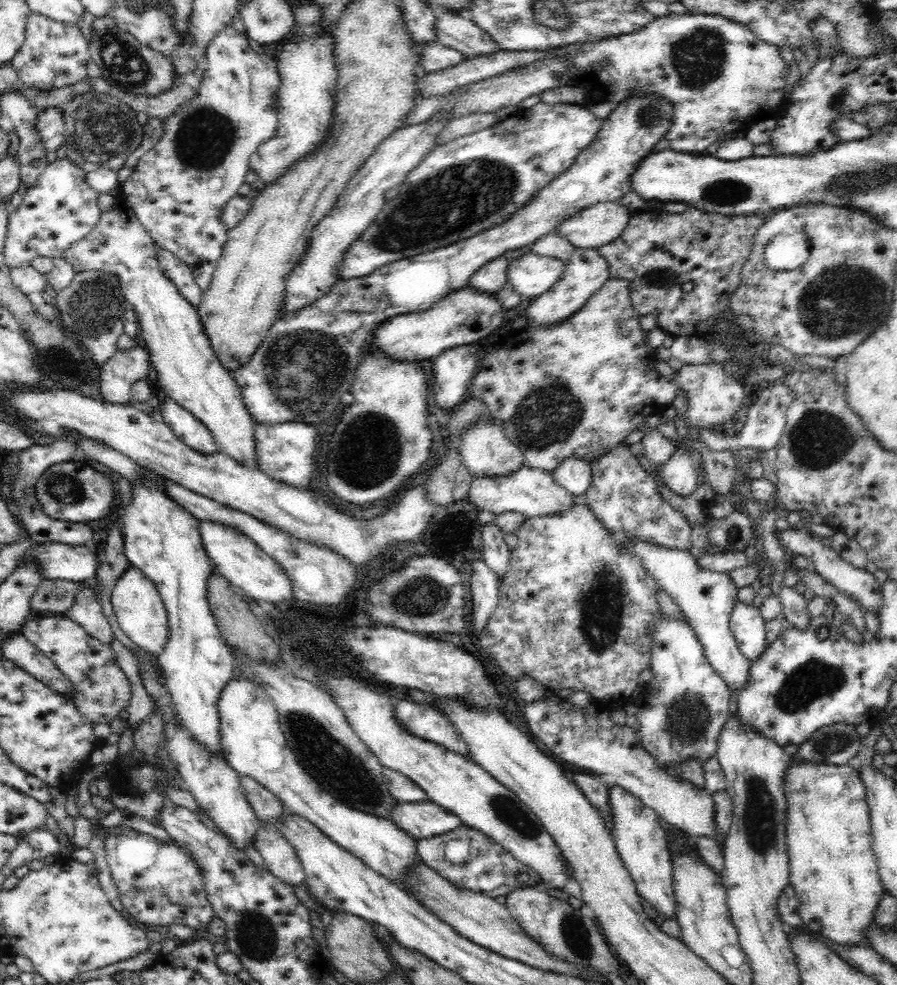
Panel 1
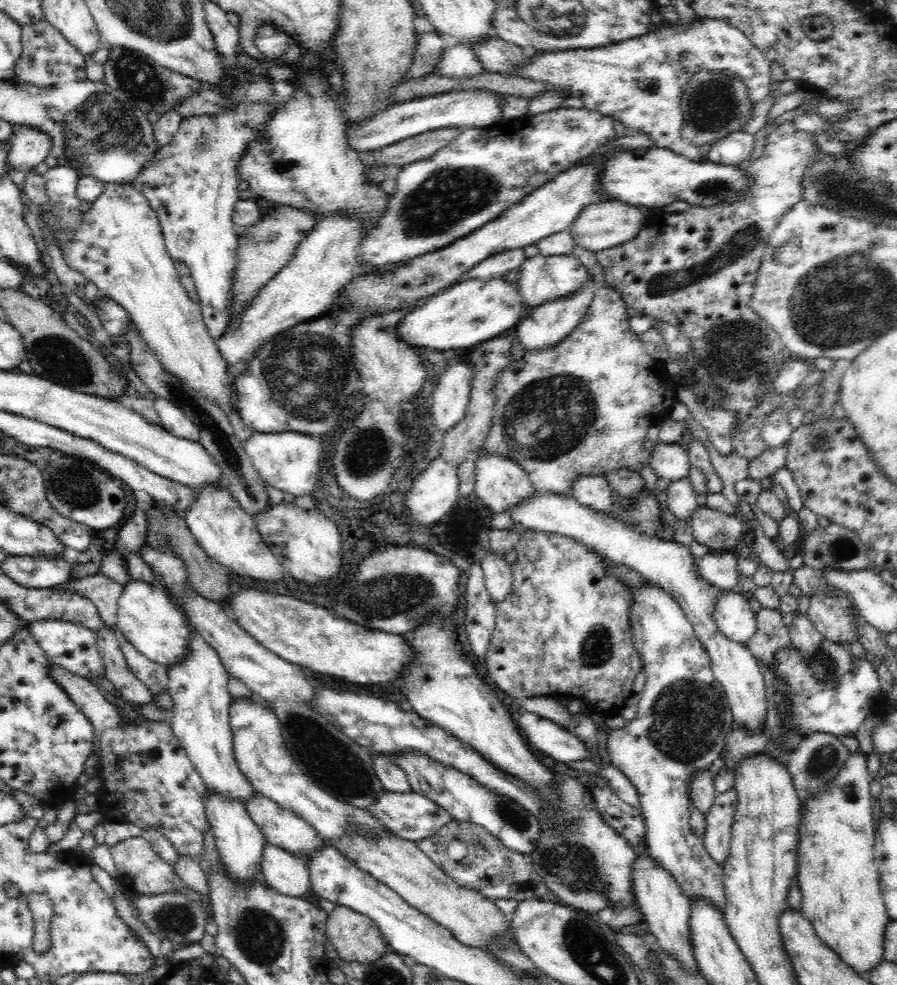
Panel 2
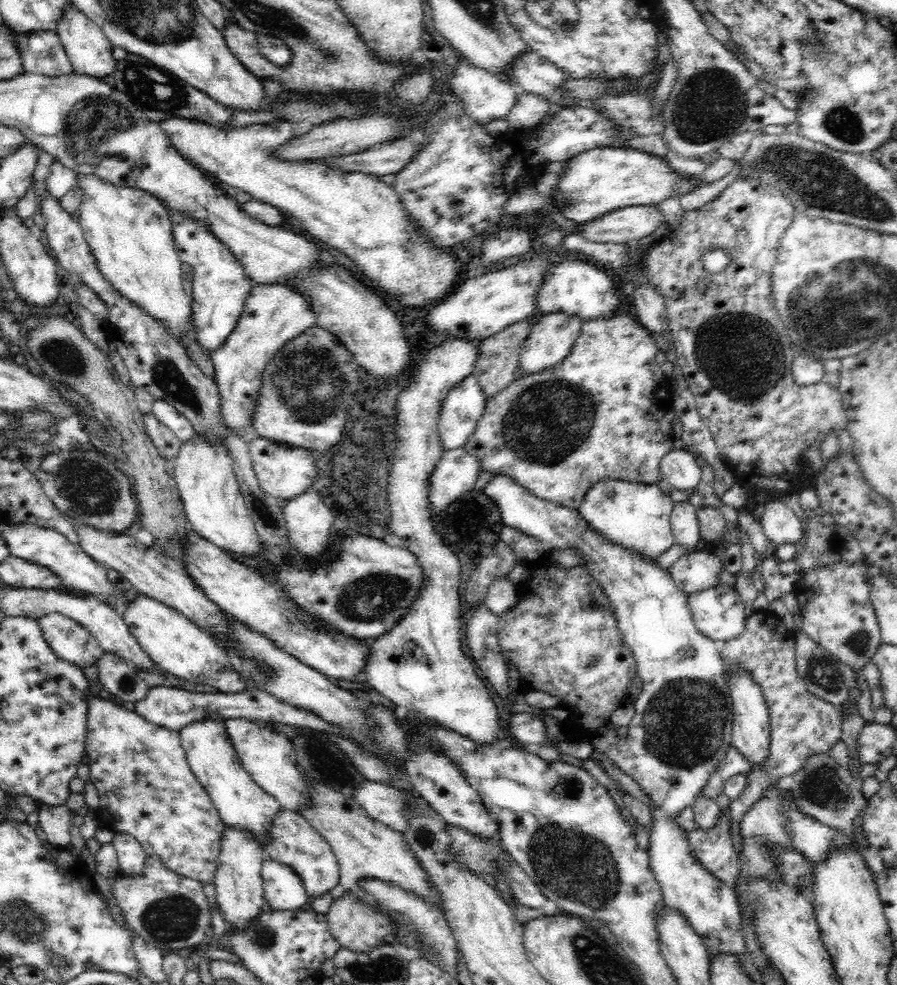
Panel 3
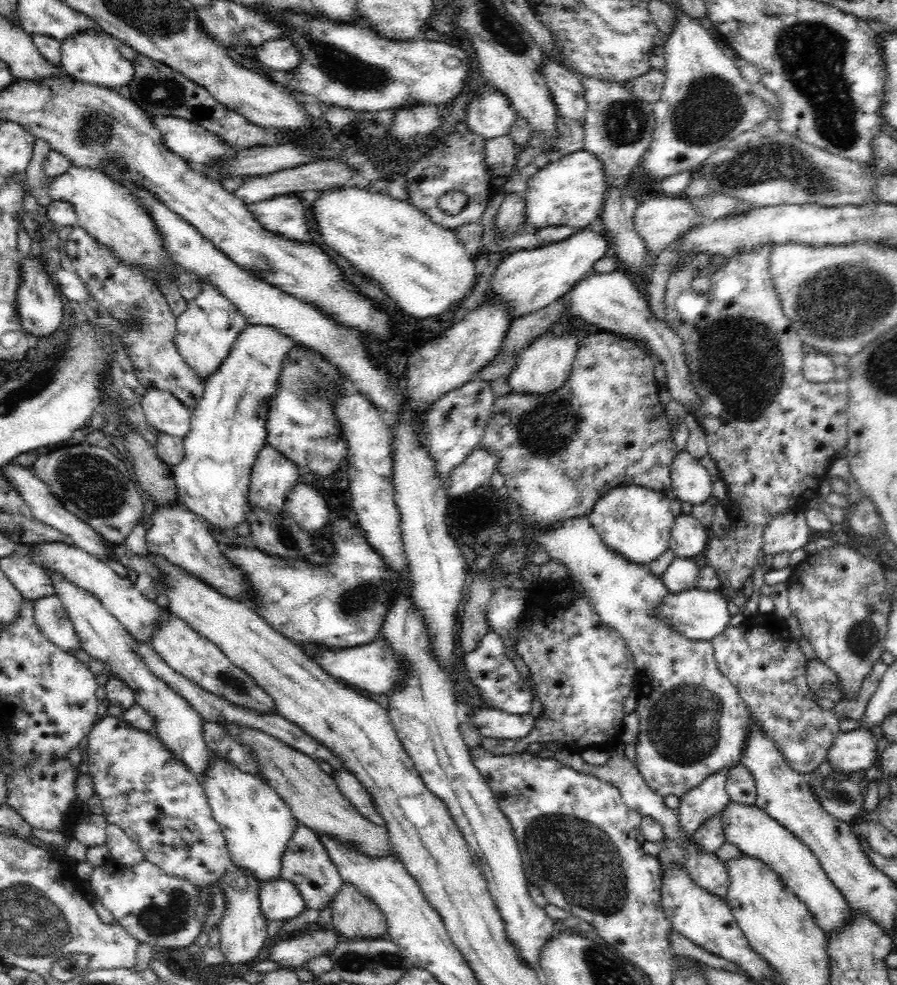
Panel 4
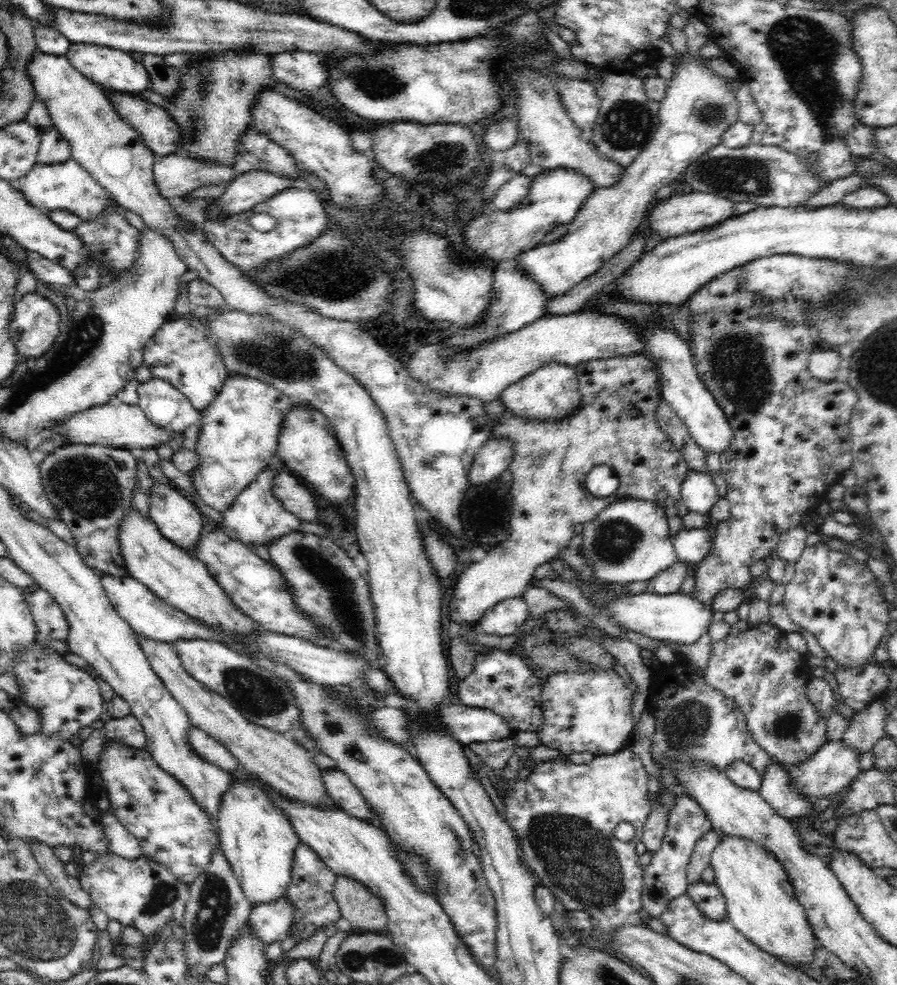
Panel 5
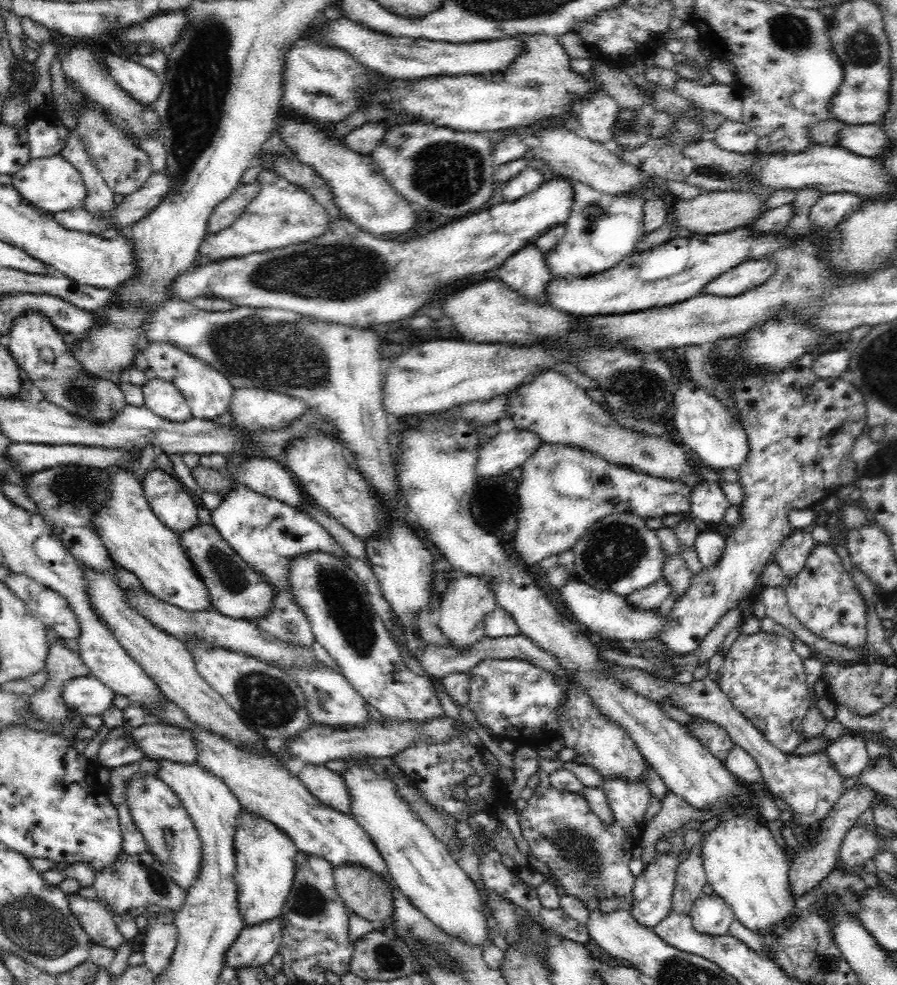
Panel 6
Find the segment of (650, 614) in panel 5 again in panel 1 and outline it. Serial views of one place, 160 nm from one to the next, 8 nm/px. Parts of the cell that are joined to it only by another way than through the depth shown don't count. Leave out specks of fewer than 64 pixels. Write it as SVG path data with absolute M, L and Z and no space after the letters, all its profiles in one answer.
M737 602L729 620L735 642L740 653L750 662L762 656L767 645L765 624L762 613L753 605Z

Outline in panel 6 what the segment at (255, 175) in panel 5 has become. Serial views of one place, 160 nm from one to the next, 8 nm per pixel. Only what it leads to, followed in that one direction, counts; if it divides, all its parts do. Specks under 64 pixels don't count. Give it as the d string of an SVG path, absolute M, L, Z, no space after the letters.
M259 180L252 183L240 183L228 198L215 206L208 222L207 233L216 233L229 228L257 197L261 186Z

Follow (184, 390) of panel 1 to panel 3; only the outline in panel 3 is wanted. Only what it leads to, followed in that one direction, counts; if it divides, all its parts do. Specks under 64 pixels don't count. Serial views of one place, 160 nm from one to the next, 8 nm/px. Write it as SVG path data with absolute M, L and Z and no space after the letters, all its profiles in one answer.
M77 175L76 185L83 190L84 198L84 202L79 206L78 222L84 240L88 243L88 249L94 257L94 263L98 265L98 271L108 281L108 285L120 296L132 302L132 305L140 307L144 313L156 319L170 337L180 342L184 350L186 350L182 343L184 339L192 339L197 343L193 326L192 297L183 289L182 261L178 258L176 247L173 245L169 214L166 213L161 200L145 190L130 186L114 186L94 175Z

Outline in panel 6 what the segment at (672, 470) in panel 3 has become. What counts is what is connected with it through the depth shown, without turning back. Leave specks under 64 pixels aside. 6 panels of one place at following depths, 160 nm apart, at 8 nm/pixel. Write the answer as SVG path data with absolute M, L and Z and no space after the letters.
M700 480L690 490L690 513L707 523L723 521L724 511L729 506L724 492L716 481Z

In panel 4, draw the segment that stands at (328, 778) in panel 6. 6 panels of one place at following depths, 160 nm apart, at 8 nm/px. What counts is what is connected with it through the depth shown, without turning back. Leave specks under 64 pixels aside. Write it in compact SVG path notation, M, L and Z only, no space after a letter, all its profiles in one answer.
M342 770L336 771L332 777L339 786L340 792L356 807L356 810L360 811L360 814L378 826L385 826L386 821L378 812L373 798L354 774Z

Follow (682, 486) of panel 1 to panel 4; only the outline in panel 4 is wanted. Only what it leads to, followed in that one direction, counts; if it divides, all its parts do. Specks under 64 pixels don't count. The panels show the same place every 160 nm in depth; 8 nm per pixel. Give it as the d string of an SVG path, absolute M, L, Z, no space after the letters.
M682 511L674 518L669 548L677 557L692 558L704 552L703 548L709 536L708 528L702 526L692 513Z

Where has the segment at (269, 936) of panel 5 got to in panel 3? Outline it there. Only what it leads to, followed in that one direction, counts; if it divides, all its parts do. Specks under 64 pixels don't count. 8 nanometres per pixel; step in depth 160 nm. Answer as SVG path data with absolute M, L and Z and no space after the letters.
M264 861L261 866L264 898L273 910L296 910L308 902L302 879L280 861Z

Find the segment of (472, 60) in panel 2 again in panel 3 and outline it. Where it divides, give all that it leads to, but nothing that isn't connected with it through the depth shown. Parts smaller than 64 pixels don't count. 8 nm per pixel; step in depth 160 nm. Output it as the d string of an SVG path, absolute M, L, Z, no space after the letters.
M460 57L452 71L449 86L458 96L458 100L466 106L464 114L472 118L472 121L478 125L502 118L506 119L517 100L517 95L512 90L512 84L508 79L496 76L483 68L478 68L463 57Z

